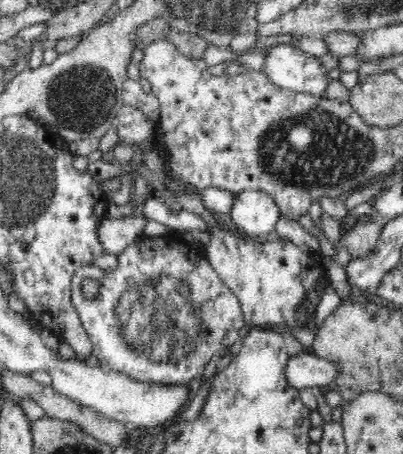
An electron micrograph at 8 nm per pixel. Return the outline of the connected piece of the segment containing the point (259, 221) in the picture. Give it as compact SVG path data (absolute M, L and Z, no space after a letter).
M255 190L237 194L230 214L235 227L248 236L271 233L281 218L273 197Z

